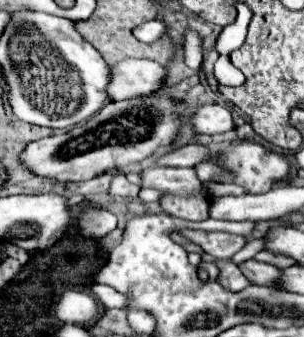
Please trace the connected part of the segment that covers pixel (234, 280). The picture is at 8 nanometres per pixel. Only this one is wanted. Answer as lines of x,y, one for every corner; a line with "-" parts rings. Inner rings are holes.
218,261
216,265
220,269
220,275
218,275
216,281
222,283
226,289
240,291
240,289
244,289
248,285
246,277
242,275
242,271
234,263
230,263
230,261

